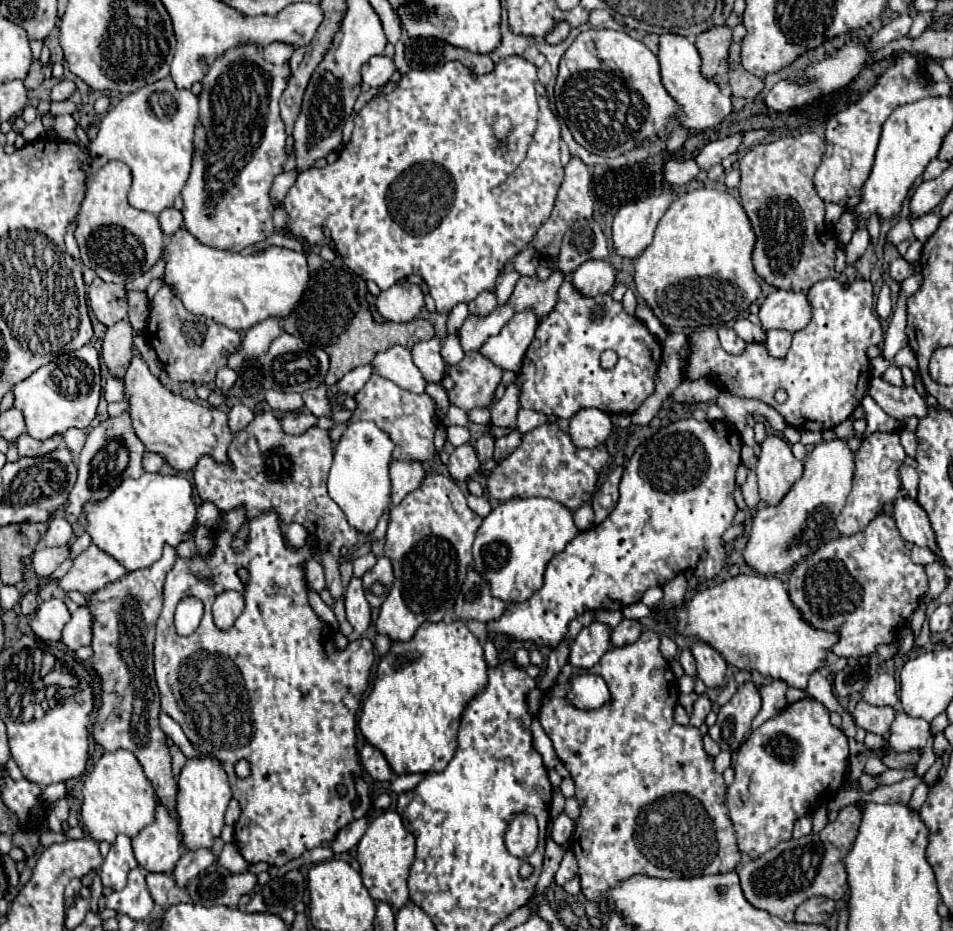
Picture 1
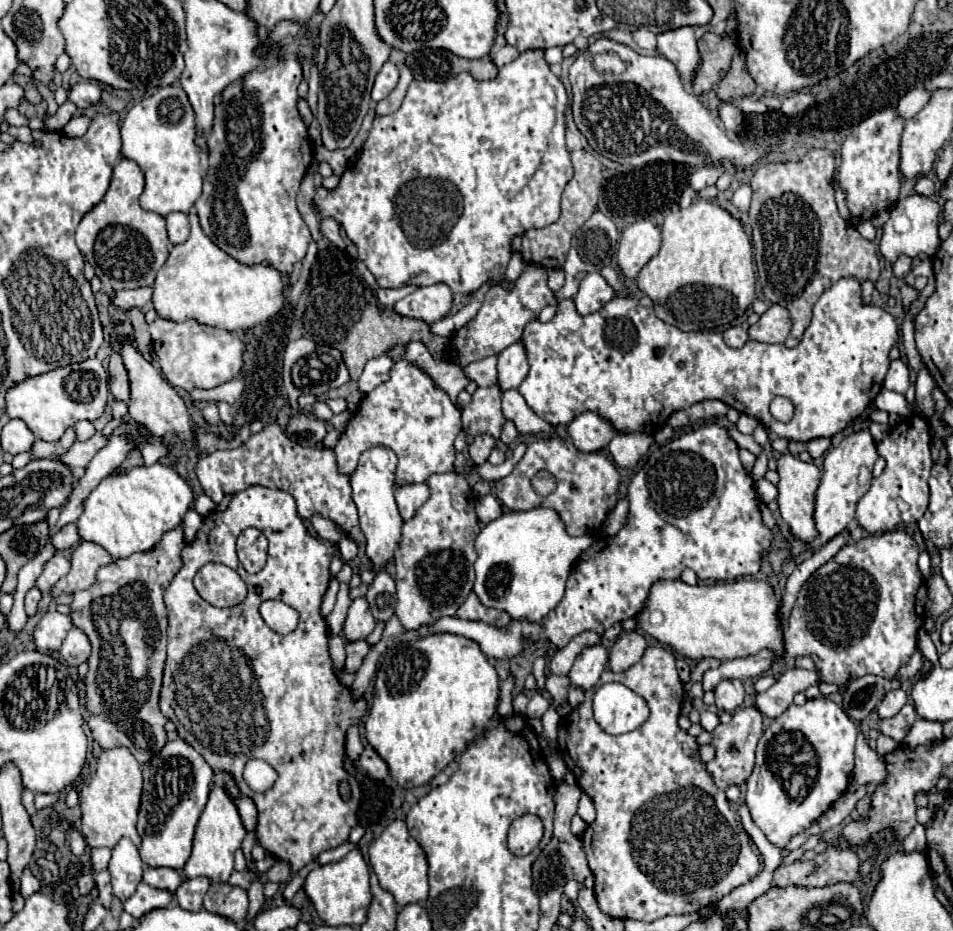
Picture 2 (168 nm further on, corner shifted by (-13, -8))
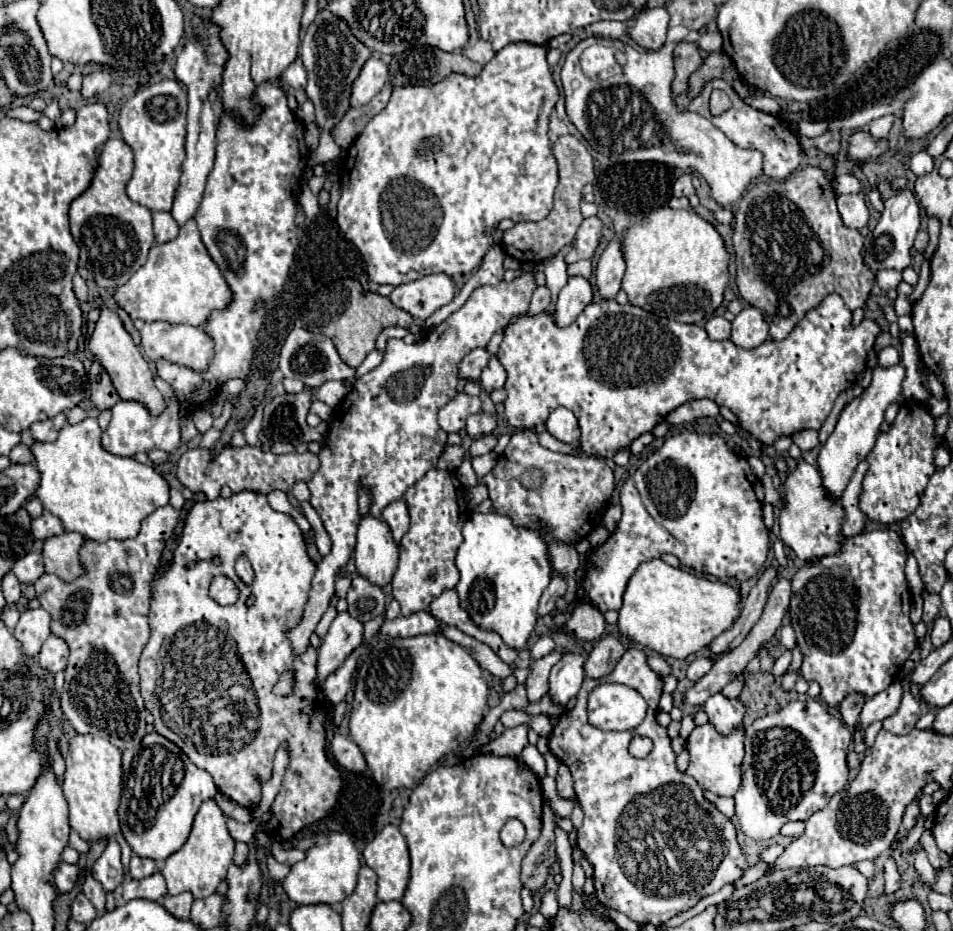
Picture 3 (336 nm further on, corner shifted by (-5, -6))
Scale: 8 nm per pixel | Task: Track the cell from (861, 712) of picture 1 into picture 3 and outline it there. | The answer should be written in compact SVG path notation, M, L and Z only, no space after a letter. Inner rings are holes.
M904 692L902 704L900 704L898 712L896 712L894 716L886 718L886 720L882 722L882 728L888 730L888 732L892 732L892 734L896 734L896 736L910 734L922 714L924 714L922 704L920 704L910 692Z

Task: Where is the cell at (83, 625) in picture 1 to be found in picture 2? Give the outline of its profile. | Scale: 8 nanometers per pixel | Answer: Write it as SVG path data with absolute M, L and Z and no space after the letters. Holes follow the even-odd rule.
M72 628L60 648L60 654L68 666L80 666L88 660L92 646L88 644L88 636L80 632L80 628Z

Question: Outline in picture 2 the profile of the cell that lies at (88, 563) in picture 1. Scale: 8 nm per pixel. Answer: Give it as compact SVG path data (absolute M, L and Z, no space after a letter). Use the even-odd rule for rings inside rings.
M82 540L70 558L72 568L70 568L68 576L64 576L56 584L56 590L72 594L72 592L90 588L96 582L98 568L104 564L112 564L112 560L114 558L108 556L108 552L104 552L104 548L100 548L98 544Z

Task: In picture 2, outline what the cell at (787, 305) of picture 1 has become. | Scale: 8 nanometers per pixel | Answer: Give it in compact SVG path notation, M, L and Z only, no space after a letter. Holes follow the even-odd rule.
M772 304L768 312L760 316L758 324L750 326L748 336L758 342L776 344L776 342L784 342L790 330L792 330L792 318L788 316L788 310L780 304Z

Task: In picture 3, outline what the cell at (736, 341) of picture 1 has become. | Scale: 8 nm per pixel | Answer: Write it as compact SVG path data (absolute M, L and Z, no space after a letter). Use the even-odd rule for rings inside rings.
M712 316L704 328L712 340L728 340L730 338L730 322L722 316Z

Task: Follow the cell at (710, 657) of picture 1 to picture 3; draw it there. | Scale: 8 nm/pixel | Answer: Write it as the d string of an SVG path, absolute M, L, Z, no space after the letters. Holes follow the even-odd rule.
M714 694L712 698L708 698L704 704L704 712L708 714L710 724L720 736L732 734L732 730L736 730L744 718L744 706L740 704L740 700L730 700L722 694Z

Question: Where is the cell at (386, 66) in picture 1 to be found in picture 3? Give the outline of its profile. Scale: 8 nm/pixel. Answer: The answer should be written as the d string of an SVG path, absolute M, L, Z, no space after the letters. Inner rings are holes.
M370 58L362 66L356 82L352 84L350 106L356 108L356 106L368 104L370 98L376 96L386 82L388 82L388 68L386 68L386 64L382 60L378 60L378 58Z

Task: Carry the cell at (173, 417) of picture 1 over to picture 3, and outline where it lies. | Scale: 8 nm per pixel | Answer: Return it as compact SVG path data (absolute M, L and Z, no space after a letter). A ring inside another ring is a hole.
M96 300L100 304L100 318L96 322L96 328L92 332L92 336L88 338L88 348L94 354L94 358L104 366L104 370L108 372L116 392L120 394L120 398L124 400L136 400L142 402L152 414L160 414L166 408L166 400L164 396L156 390L154 382L152 382L152 372L148 362L142 358L138 346L132 342L130 334L126 332L126 328L122 326L118 314L106 306L102 306L102 300Z

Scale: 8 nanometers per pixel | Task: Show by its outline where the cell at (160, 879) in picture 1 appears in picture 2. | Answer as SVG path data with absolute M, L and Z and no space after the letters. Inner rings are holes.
M144 866L144 882L154 886L154 888L160 888L160 890L168 890L168 892L176 892L176 888L182 884L182 874L172 870L172 868L150 868L150 866Z

